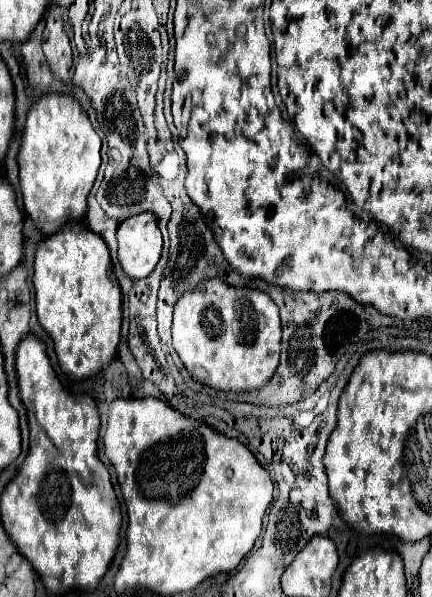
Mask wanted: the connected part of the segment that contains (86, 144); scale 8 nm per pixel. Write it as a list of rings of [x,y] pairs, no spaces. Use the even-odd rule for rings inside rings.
[[[44,93],[28,109],[22,143],[18,151],[20,167],[20,191],[24,199],[24,209],[44,235],[56,233],[68,221],[80,221],[86,213],[86,197],[94,185],[100,167],[100,137],[92,129],[86,111],[80,107],[74,95],[64,93]]]

